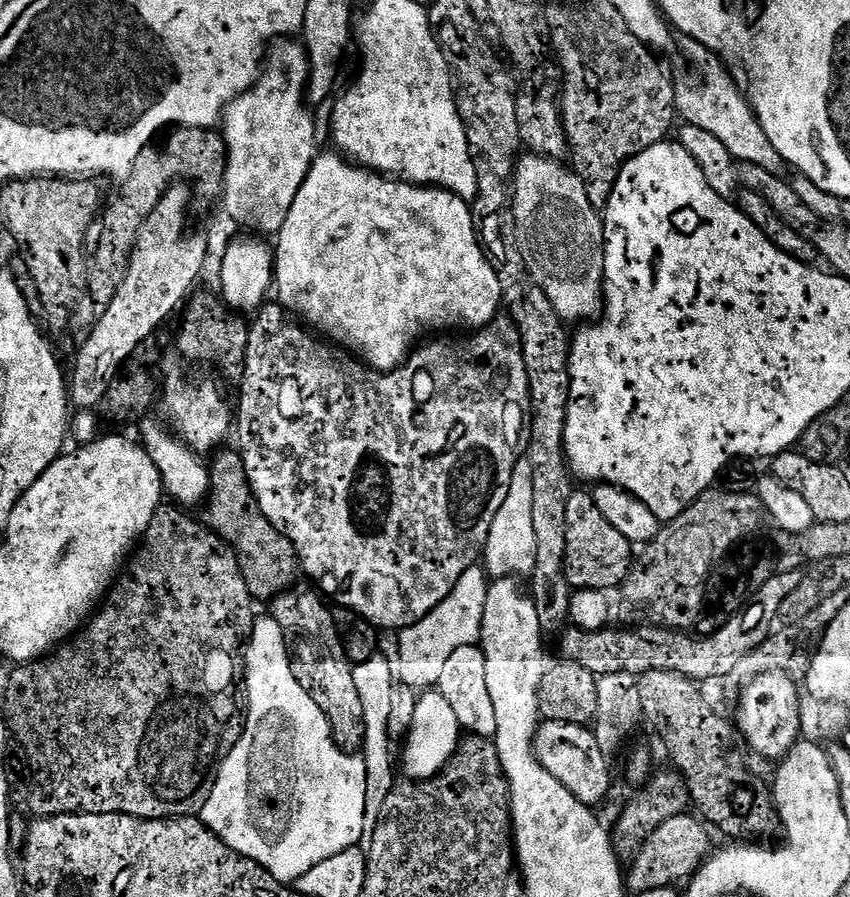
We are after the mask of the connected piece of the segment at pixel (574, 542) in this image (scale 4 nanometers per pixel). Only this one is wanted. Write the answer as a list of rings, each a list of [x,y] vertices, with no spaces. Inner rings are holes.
[[[573,491],[570,503],[566,505],[566,558],[564,573],[568,586],[573,590],[589,588],[599,592],[616,590],[623,585],[634,563],[634,545],[598,511],[591,491]]]

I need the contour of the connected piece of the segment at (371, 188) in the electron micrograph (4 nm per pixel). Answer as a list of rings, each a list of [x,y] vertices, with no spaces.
[[[332,152],[326,153],[325,156],[324,153],[317,155],[313,160],[312,168],[302,182],[302,190],[298,190],[298,198],[294,198],[294,206],[290,206],[290,214],[278,233],[277,240],[280,241],[274,244],[274,292],[280,295],[279,303],[289,313],[299,317],[305,325],[315,329],[321,337],[327,338],[339,345],[341,349],[355,354],[369,368],[377,368],[379,372],[391,372],[393,368],[400,367],[408,359],[417,343],[415,340],[423,332],[440,334],[443,333],[440,332],[443,328],[460,327],[468,328],[464,330],[475,330],[486,327],[501,311],[502,297],[498,286],[498,274],[494,274],[476,237],[476,227],[472,221],[469,201],[462,199],[461,196],[455,196],[453,192],[445,192],[443,188],[409,184],[407,180],[389,178],[387,175],[373,172],[370,168],[357,166],[345,159],[343,155]]]

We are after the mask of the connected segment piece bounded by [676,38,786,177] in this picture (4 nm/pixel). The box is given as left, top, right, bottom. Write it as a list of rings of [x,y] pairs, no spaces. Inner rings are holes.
[[[684,38],[679,44],[685,58],[692,63],[692,68],[696,71],[696,80],[690,81],[689,84],[676,84],[676,110],[679,119],[684,124],[693,124],[714,134],[714,138],[718,138],[718,142],[722,142],[722,146],[730,150],[737,162],[762,166],[762,170],[770,170],[770,174],[783,177],[786,165],[782,154],[774,150],[770,138],[766,138],[766,130],[762,130],[760,119],[752,111],[752,105],[748,103],[741,85],[740,88],[736,85],[737,77],[728,65],[697,40]]]

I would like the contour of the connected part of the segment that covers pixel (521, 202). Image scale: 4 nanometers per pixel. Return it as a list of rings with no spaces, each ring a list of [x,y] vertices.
[[[524,154],[517,159],[516,177],[512,180],[514,218],[516,219],[516,237],[518,238],[520,253],[526,262],[526,266],[530,270],[530,274],[534,278],[534,282],[538,282],[538,286],[542,286],[542,290],[546,294],[546,298],[550,298],[550,302],[554,306],[554,310],[557,314],[560,315],[560,319],[565,322],[571,322],[571,320],[584,320],[580,322],[588,322],[591,321],[602,308],[602,297],[604,295],[604,221],[601,213],[590,202],[590,198],[586,194],[586,186],[584,185],[583,180],[576,175],[575,171],[573,171],[571,167],[563,168],[564,166],[565,165],[561,163],[561,161],[547,160],[545,156]]]

